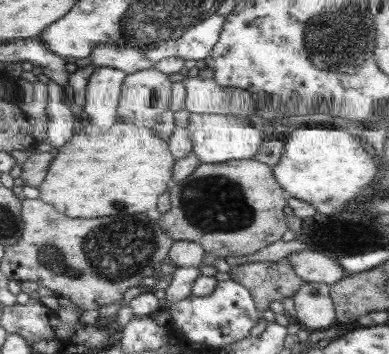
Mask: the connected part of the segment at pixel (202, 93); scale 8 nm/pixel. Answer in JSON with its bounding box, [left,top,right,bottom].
[184,77,255,117]

